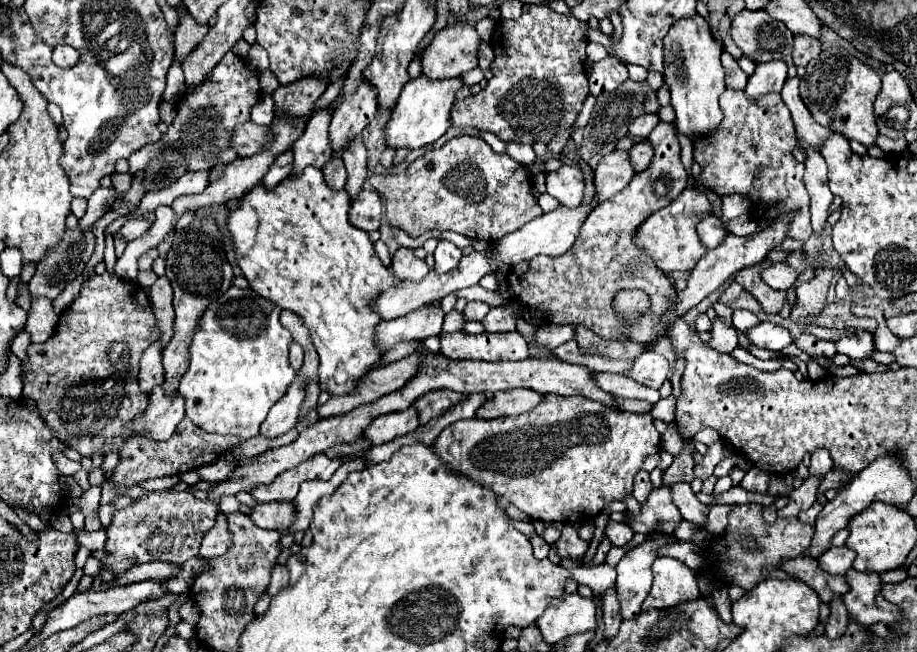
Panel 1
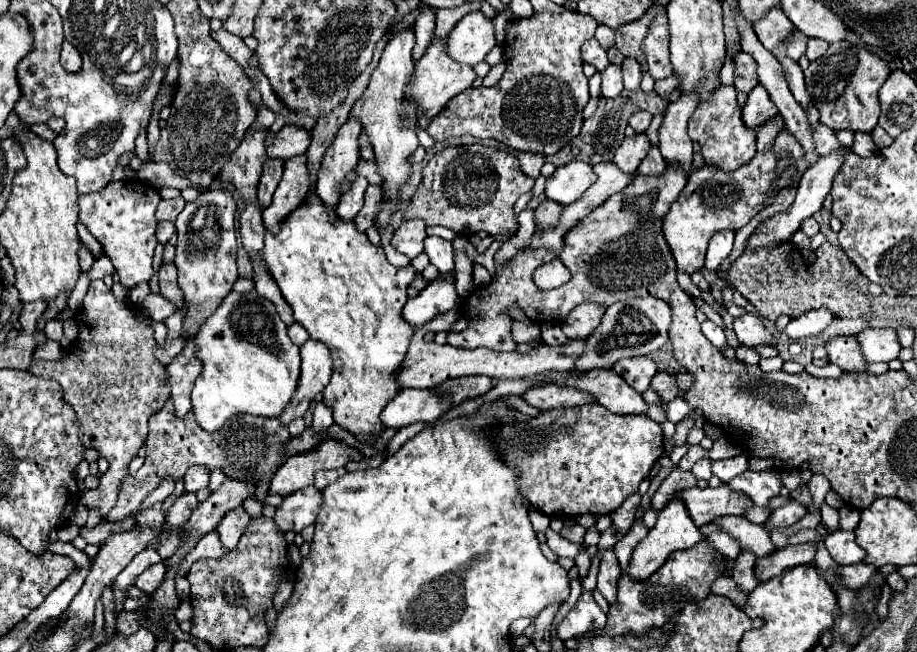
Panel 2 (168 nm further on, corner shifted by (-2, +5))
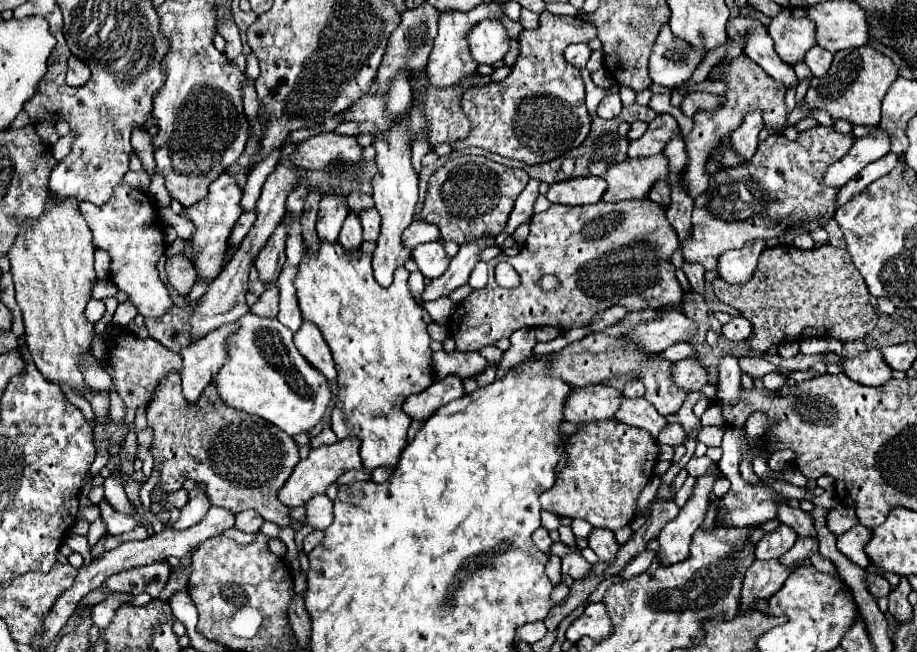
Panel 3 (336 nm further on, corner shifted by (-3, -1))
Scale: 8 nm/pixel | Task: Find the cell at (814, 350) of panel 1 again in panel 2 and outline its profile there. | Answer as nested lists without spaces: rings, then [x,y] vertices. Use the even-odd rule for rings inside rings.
[[[833,337],[825,343],[825,349],[831,357],[831,363],[839,365],[843,371],[863,371],[865,359],[861,355],[861,347],[857,343],[857,337]]]

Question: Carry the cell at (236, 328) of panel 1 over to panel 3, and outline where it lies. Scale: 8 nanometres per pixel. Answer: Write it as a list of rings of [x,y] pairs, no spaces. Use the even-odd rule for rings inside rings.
[[[248,313],[238,323],[240,331],[228,339],[230,359],[214,377],[220,399],[234,409],[270,421],[292,437],[312,431],[330,407],[332,393],[326,377],[298,353],[292,343],[292,331],[278,319],[262,319]]]

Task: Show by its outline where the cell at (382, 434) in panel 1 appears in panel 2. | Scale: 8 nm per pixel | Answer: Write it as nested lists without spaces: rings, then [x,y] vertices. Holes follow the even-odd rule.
[[[401,389],[381,411],[381,421],[391,429],[401,429],[417,421],[431,423],[449,407],[449,397],[437,395],[433,389]]]

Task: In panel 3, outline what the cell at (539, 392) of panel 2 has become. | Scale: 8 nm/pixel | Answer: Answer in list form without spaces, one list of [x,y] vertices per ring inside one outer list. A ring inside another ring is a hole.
[[[590,385],[576,387],[566,401],[564,417],[572,423],[592,423],[614,419],[622,403],[622,393],[608,385]]]

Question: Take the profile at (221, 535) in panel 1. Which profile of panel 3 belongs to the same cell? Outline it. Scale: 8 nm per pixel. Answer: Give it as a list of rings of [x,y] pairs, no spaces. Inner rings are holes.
[[[242,511],[236,515],[236,527],[244,533],[256,533],[260,529],[260,525],[264,523],[264,519],[256,513],[256,511]]]

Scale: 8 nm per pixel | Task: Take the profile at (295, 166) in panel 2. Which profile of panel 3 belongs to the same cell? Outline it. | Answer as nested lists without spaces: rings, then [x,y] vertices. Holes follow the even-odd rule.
[[[284,217],[284,221],[278,225],[278,229],[268,239],[266,247],[260,251],[260,255],[254,263],[262,283],[270,283],[270,281],[278,279],[278,275],[282,271],[282,265],[286,261],[286,255],[284,255],[286,235],[288,235],[288,217]]]

